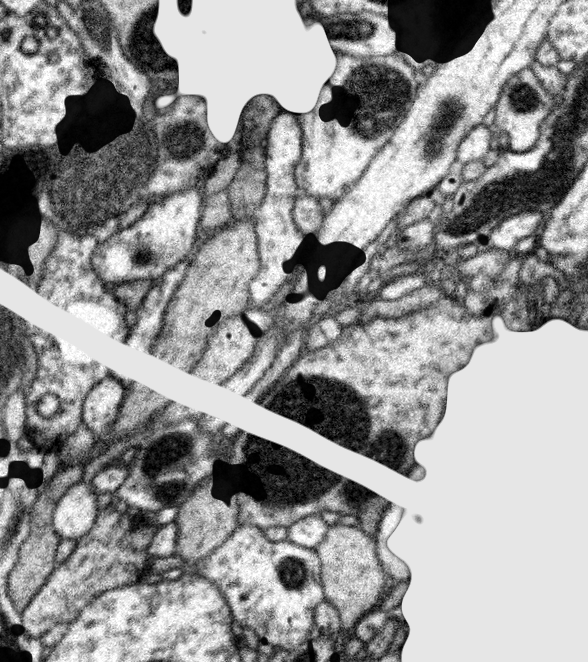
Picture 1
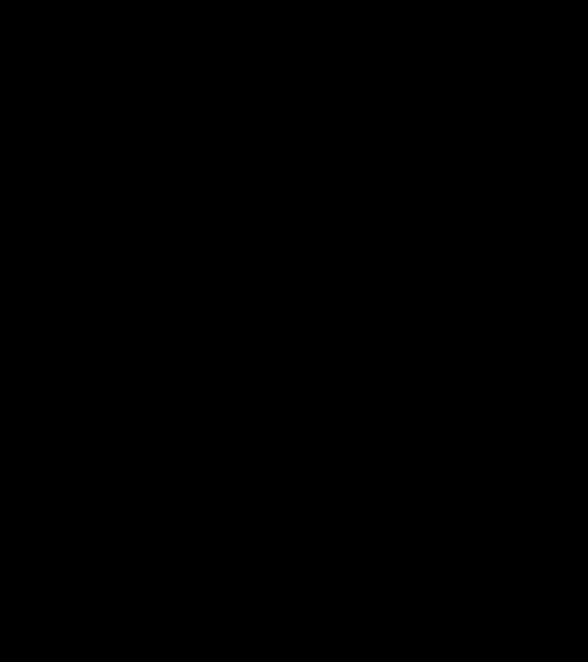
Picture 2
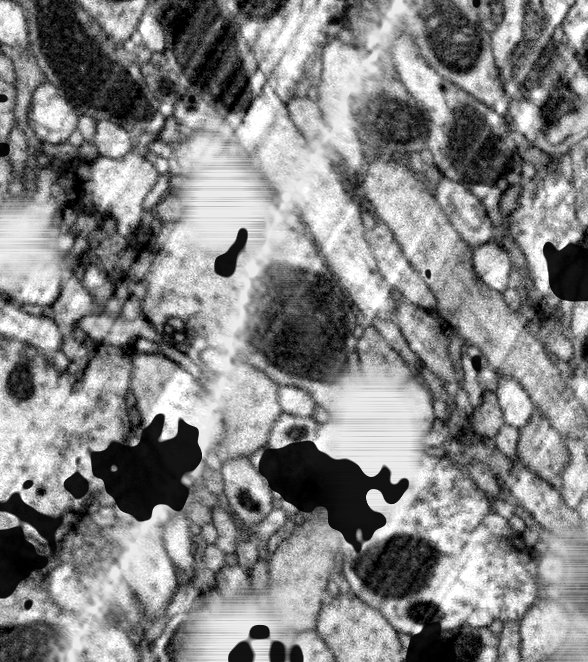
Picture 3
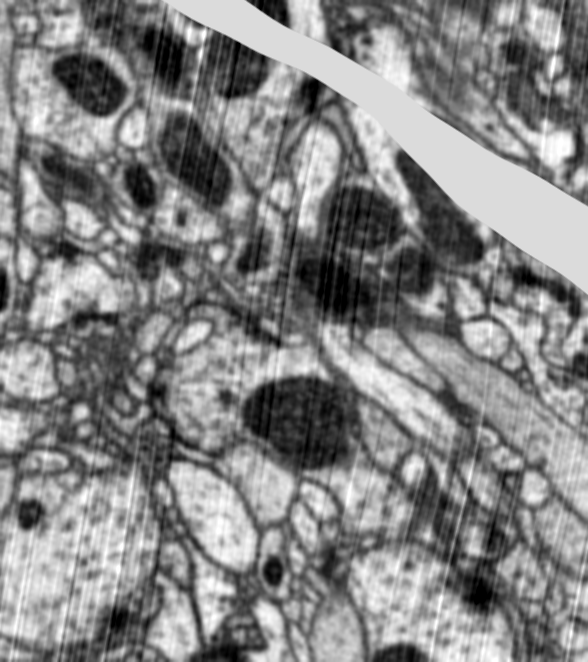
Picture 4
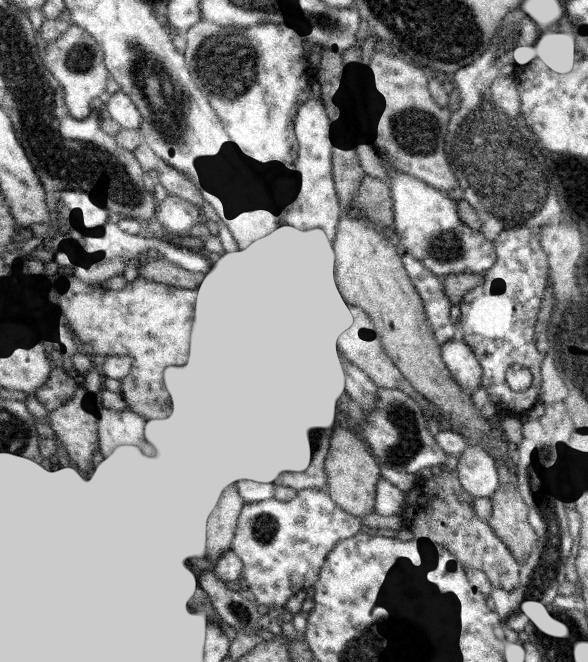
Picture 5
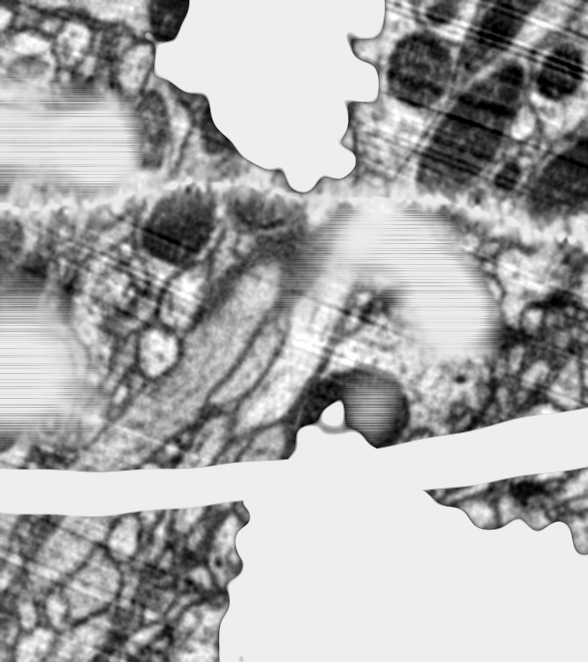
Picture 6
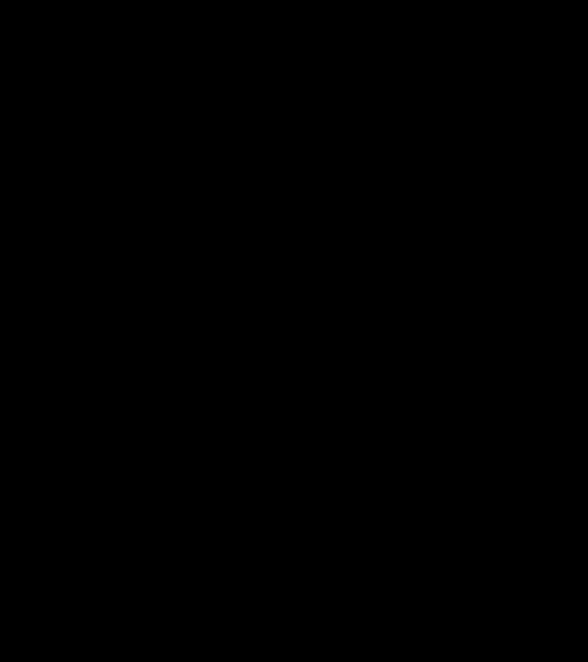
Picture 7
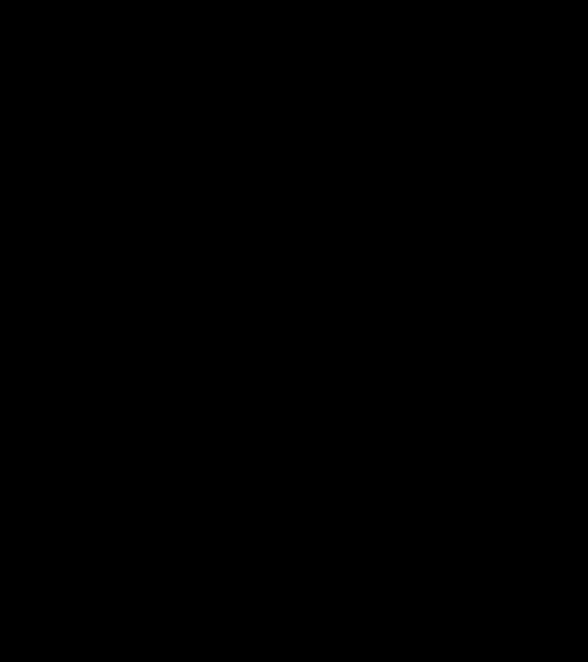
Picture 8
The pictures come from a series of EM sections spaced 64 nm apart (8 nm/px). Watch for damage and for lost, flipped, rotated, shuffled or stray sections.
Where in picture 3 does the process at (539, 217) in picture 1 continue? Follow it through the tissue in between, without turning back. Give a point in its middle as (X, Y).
(111, 141)

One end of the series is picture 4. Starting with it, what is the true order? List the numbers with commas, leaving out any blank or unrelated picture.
4, 6, 3, 5, 1

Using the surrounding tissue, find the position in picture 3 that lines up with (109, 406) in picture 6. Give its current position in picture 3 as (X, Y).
(535, 317)

